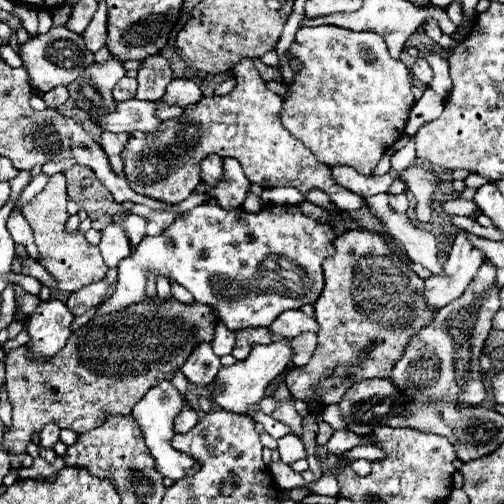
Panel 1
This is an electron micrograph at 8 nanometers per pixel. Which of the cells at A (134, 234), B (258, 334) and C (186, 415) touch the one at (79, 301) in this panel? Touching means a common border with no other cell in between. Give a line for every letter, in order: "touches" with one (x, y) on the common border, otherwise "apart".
A: apart
B: apart
C: apart

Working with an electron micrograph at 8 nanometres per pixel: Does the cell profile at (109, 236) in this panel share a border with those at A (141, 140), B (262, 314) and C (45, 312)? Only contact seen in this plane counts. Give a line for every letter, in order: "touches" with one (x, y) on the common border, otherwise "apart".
A: apart
B: touches (122, 259)
C: apart

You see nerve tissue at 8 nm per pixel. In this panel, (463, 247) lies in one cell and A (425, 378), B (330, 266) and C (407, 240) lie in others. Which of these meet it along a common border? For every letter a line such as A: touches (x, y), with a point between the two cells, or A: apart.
A: touches (463, 291)
B: touches (424, 299)
C: touches (441, 271)

